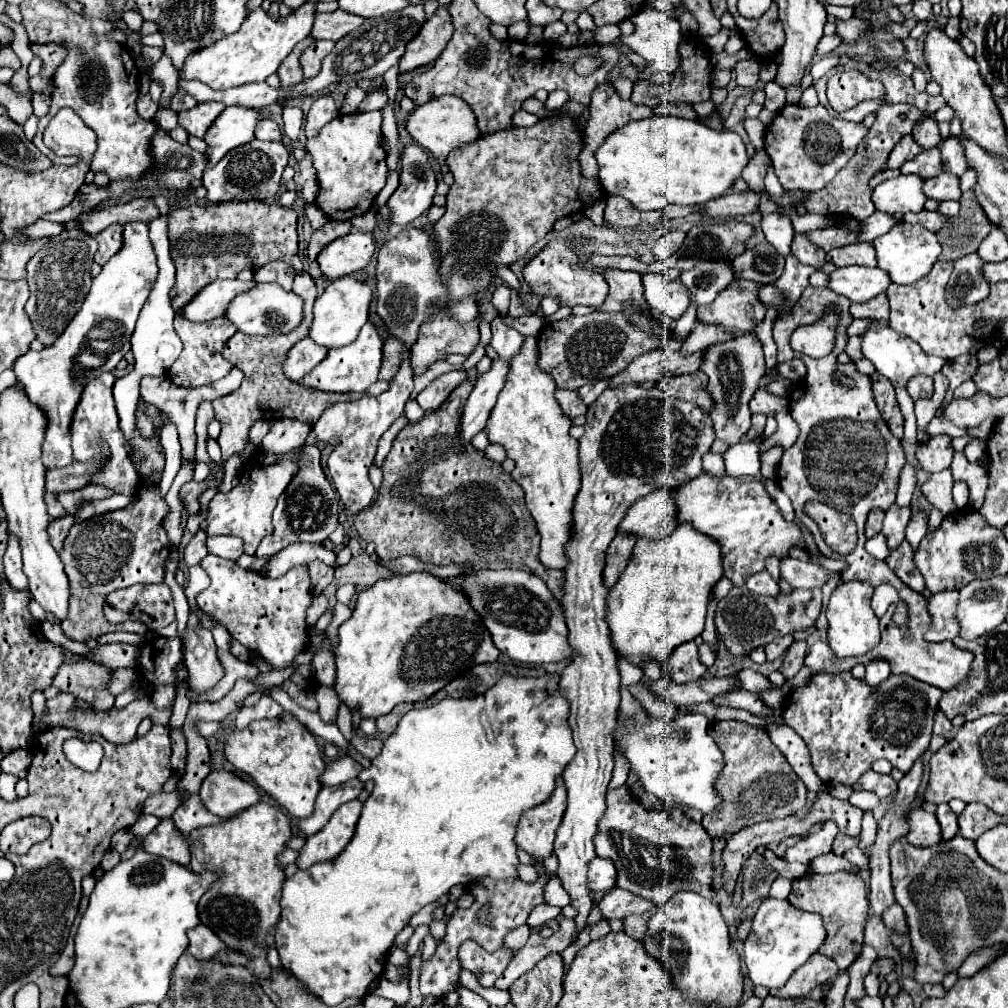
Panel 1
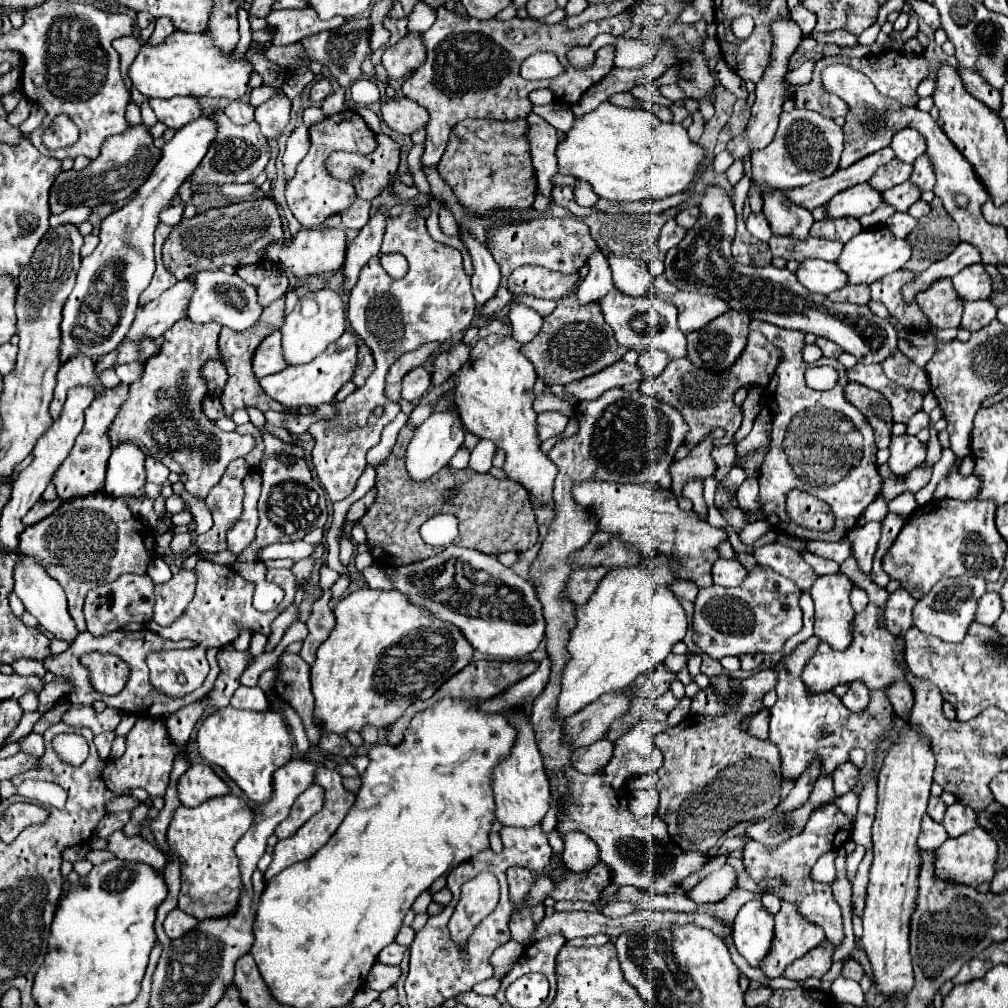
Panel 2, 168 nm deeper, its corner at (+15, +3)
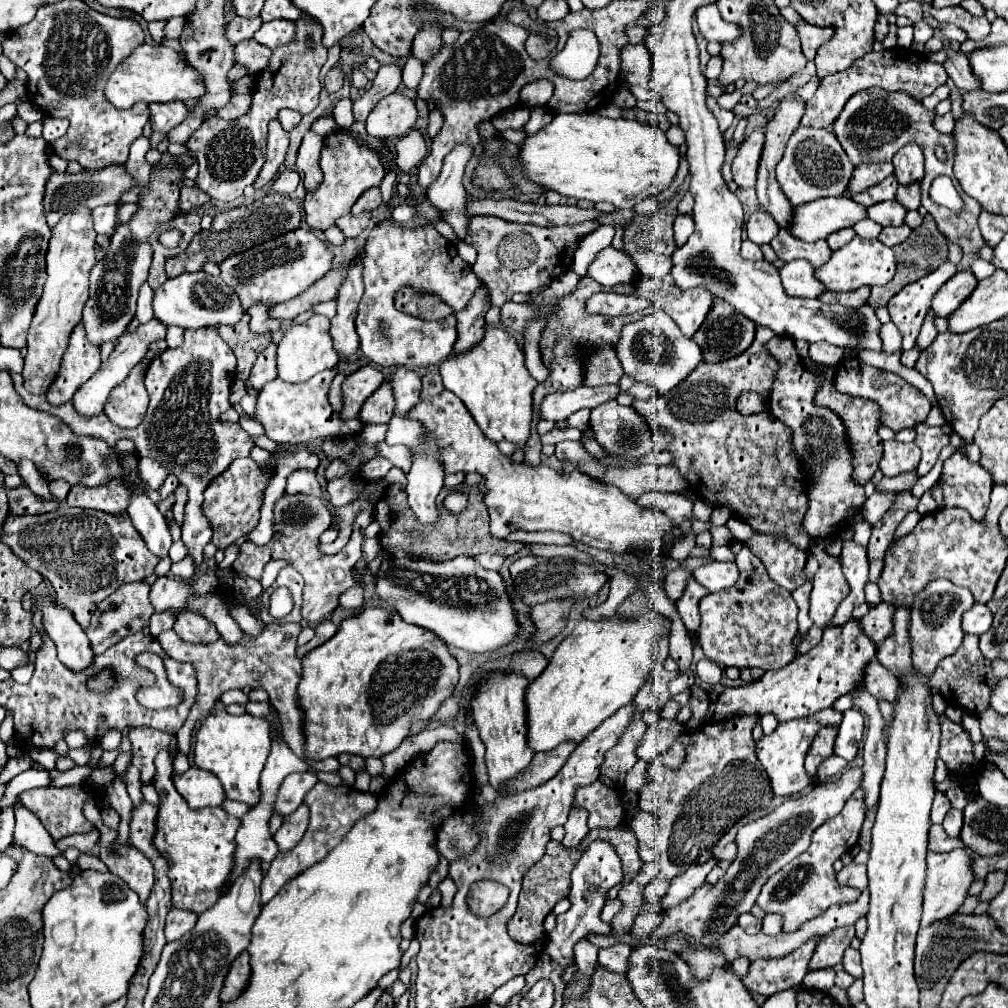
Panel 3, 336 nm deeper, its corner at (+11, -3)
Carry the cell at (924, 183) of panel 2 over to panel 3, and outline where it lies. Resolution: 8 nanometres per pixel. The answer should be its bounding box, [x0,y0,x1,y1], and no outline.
[895,182,921,210]

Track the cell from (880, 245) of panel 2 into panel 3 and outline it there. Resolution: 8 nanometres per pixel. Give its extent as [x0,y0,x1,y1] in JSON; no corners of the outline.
[817,238,897,292]

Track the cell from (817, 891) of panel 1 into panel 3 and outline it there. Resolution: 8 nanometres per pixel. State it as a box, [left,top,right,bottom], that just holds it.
[743,940,815,996]

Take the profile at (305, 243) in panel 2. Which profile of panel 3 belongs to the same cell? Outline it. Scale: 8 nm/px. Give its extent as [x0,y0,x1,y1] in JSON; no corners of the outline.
[219,228,333,310]

